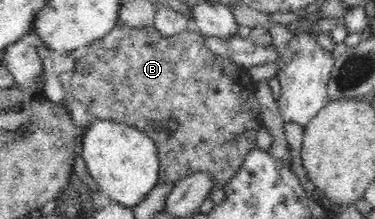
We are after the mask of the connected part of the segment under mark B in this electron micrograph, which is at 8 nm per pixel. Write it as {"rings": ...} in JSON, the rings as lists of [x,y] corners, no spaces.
{"rings":[[[118,21],[107,35],[89,45],[79,48],[75,51],[75,54],[78,55],[78,58],[75,61],[71,61],[73,71],[70,81],[71,96],[76,101],[85,105],[93,118],[130,125],[148,135],[155,142],[160,161],[157,186],[176,183],[188,175],[202,171],[203,173],[210,173],[212,175],[214,179],[212,189],[224,189],[225,185],[229,185],[229,181],[237,175],[238,168],[243,165],[247,154],[256,149],[255,139],[257,139],[259,130],[262,127],[262,118],[260,117],[260,105],[256,99],[256,94],[251,93],[251,91],[255,91],[255,87],[223,87],[223,81],[219,80],[220,76],[229,73],[232,61],[226,57],[215,55],[205,45],[205,37],[201,34],[199,35],[199,33],[187,29],[181,33],[165,37],[154,25],[143,29],[130,28],[121,21]]]}

